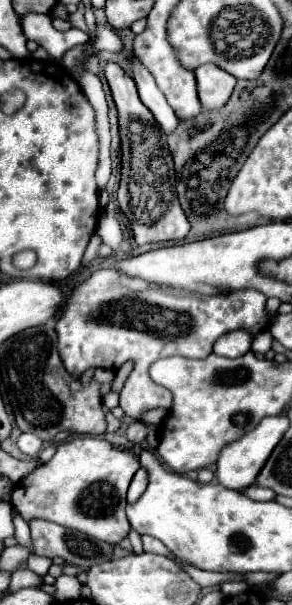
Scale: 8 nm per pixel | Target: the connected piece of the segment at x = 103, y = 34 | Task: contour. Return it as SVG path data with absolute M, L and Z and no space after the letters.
M97 25L97 37L93 41L93 53L99 53L103 49L107 49L111 53L121 53L123 51L123 43L121 43L119 35L115 35L113 29Z

